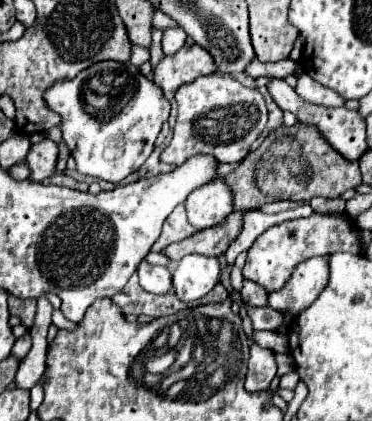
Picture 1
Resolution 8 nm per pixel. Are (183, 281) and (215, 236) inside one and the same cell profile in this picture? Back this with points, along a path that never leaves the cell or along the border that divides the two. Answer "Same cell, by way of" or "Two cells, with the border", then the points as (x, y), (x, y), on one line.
Two cells, with the border (173, 265), (177, 264), (177, 262), (180, 262), (185, 256), (191, 254), (218, 258)

